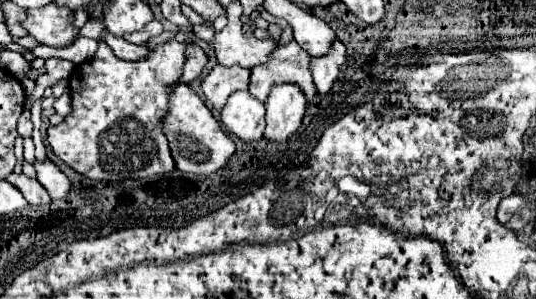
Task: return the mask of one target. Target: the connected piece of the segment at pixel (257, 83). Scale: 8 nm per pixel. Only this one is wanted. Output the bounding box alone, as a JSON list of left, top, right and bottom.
[249,41,317,101]

